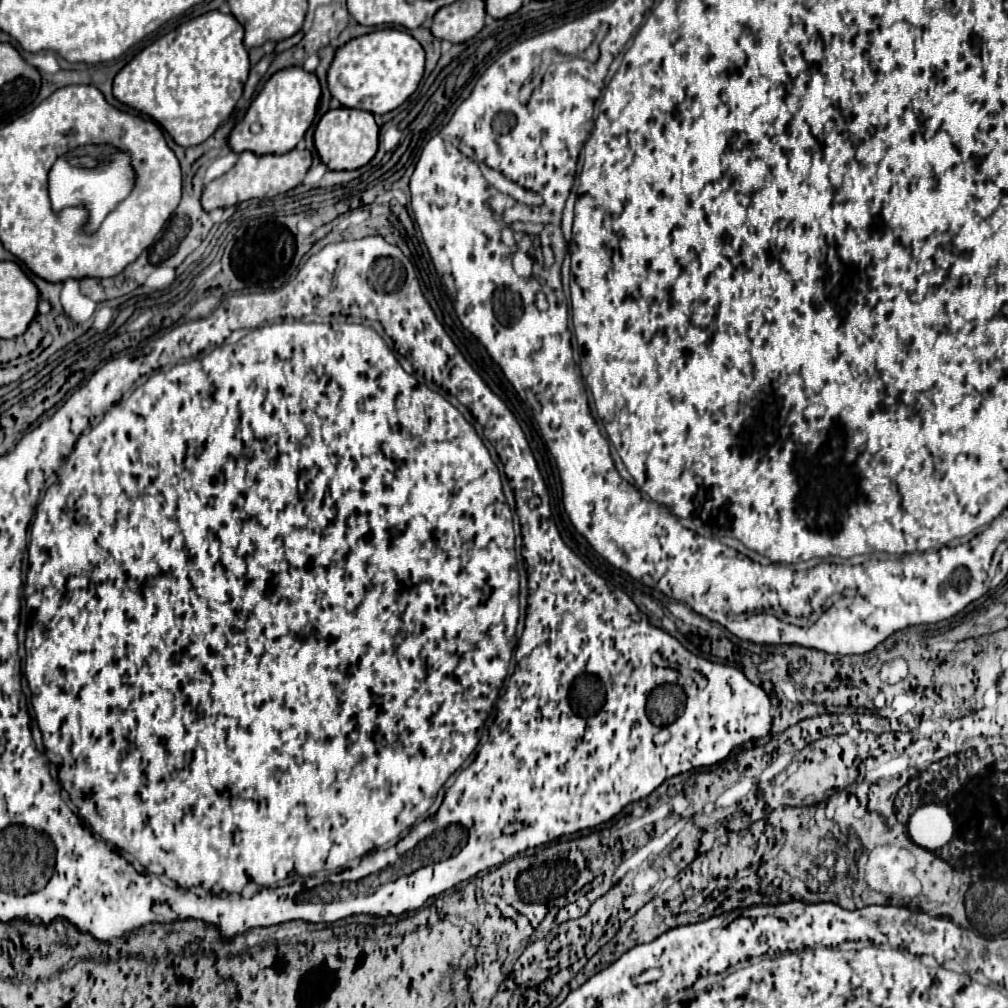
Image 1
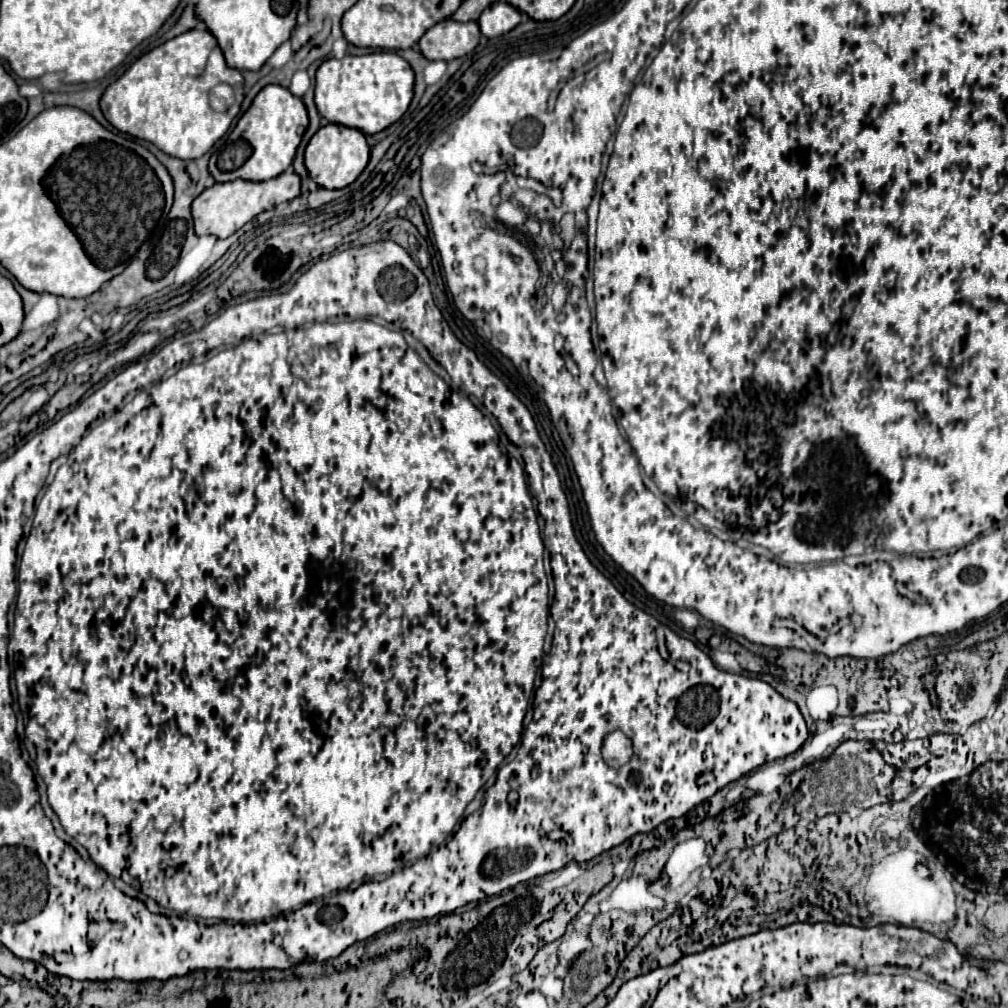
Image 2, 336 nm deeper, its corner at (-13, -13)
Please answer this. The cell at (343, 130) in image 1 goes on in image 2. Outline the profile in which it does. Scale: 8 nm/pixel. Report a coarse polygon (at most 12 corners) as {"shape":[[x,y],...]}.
{"shape":[[321,127],[305,149],[311,179],[351,185],[371,147],[359,129]]}

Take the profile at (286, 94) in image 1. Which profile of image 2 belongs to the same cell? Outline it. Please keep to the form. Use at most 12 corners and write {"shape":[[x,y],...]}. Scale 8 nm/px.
{"shape":[[267,85],[229,141],[251,157],[217,181],[265,181],[293,165],[309,127],[301,97]]}

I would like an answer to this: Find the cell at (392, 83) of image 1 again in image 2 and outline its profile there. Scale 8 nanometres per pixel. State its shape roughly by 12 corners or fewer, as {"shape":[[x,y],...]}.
{"shape":[[393,51],[325,59],[315,103],[329,123],[379,133],[411,105]]}

